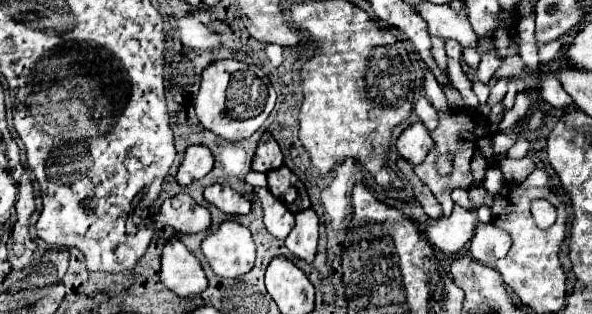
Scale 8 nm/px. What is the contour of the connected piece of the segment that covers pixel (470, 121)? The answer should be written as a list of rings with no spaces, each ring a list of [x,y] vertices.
[[[462,108],[462,110],[454,110],[452,114],[442,114],[440,112],[440,124],[438,128],[432,132],[432,138],[436,142],[434,148],[440,148],[438,154],[452,154],[452,160],[454,160],[454,168],[448,176],[440,176],[438,170],[434,170],[434,150],[426,156],[426,162],[424,164],[418,164],[414,166],[414,172],[416,176],[432,190],[432,194],[436,196],[436,200],[440,204],[444,204],[444,188],[472,188],[472,186],[478,186],[484,182],[484,174],[486,174],[486,168],[496,162],[494,154],[492,154],[492,142],[490,142],[490,136],[488,136],[488,126],[486,122],[482,120],[482,116],[478,112],[472,112]]]

